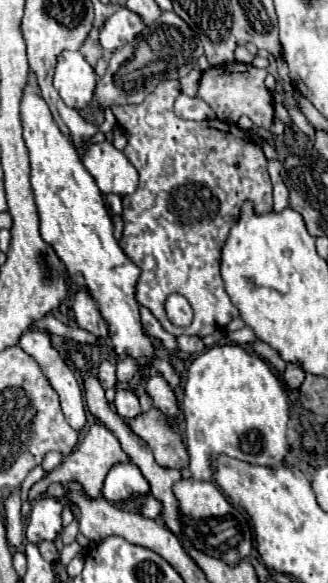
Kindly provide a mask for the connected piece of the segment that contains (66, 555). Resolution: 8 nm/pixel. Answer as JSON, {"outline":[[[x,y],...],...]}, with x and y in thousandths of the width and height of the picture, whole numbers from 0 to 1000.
{"outline":[[[226,928],[213,935],[195,937],[183,950],[183,964],[204,971],[207,966],[238,950],[253,947],[253,938],[241,937],[235,928]]]}

